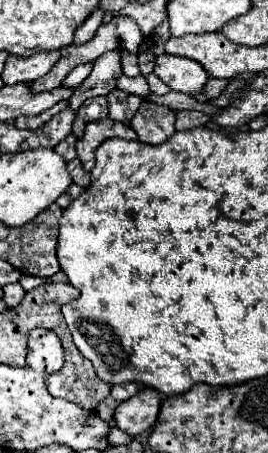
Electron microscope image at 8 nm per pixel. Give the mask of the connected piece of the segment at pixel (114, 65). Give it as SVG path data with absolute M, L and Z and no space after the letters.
M121 49L103 53L95 63L91 75L75 89L73 97L69 99L71 109L79 109L91 97L105 97L109 91L117 87L117 79L121 75Z

